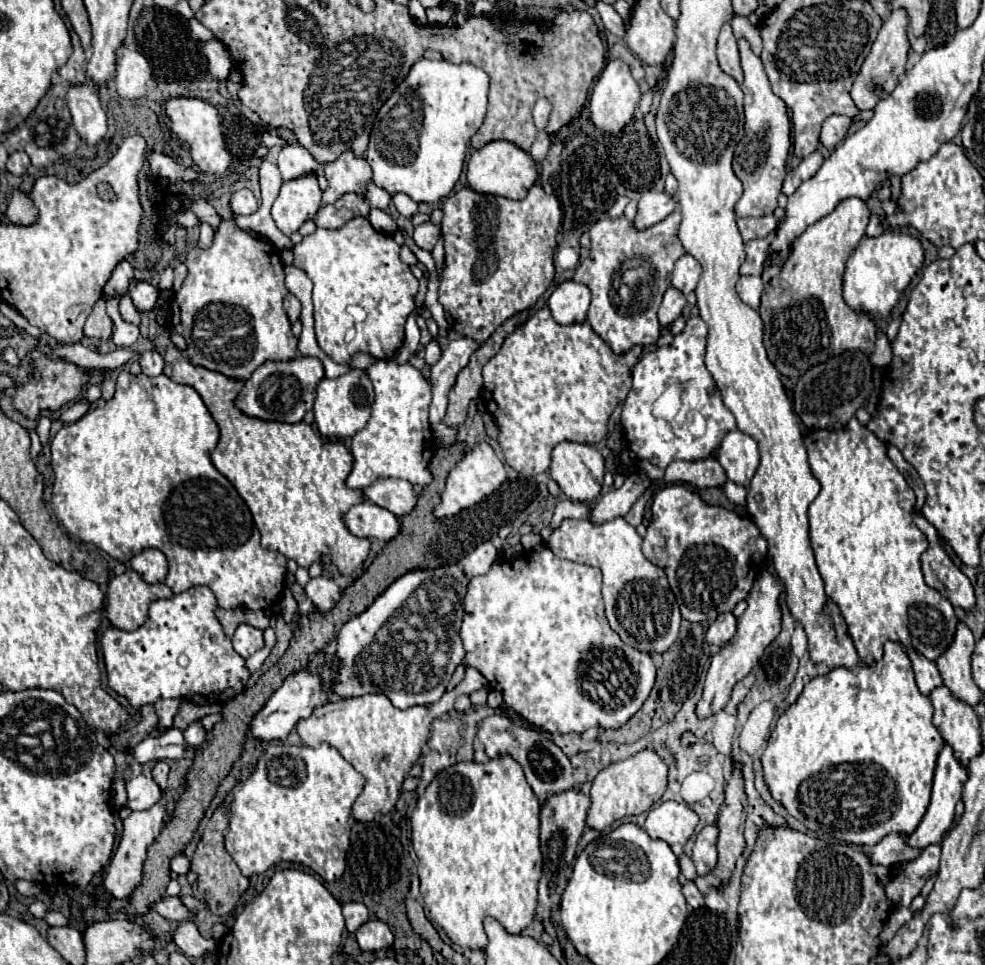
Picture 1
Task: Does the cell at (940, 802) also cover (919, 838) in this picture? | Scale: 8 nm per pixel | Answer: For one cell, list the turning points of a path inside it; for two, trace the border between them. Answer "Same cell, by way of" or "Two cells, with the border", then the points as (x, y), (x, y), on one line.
Same cell, by way of (934, 820)

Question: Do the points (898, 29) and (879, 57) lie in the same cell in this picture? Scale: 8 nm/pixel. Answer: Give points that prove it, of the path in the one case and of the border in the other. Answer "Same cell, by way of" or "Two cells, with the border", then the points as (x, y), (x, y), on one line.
Same cell, by way of (892, 45)

